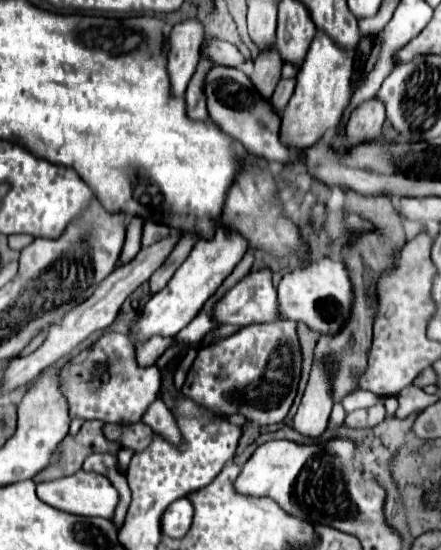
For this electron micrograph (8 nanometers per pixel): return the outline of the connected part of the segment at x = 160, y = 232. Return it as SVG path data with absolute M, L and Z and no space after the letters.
M146 221L144 223L144 233L142 233L142 247L148 247L164 237L168 237L170 229L166 225L158 225L158 223L152 223L152 221Z

